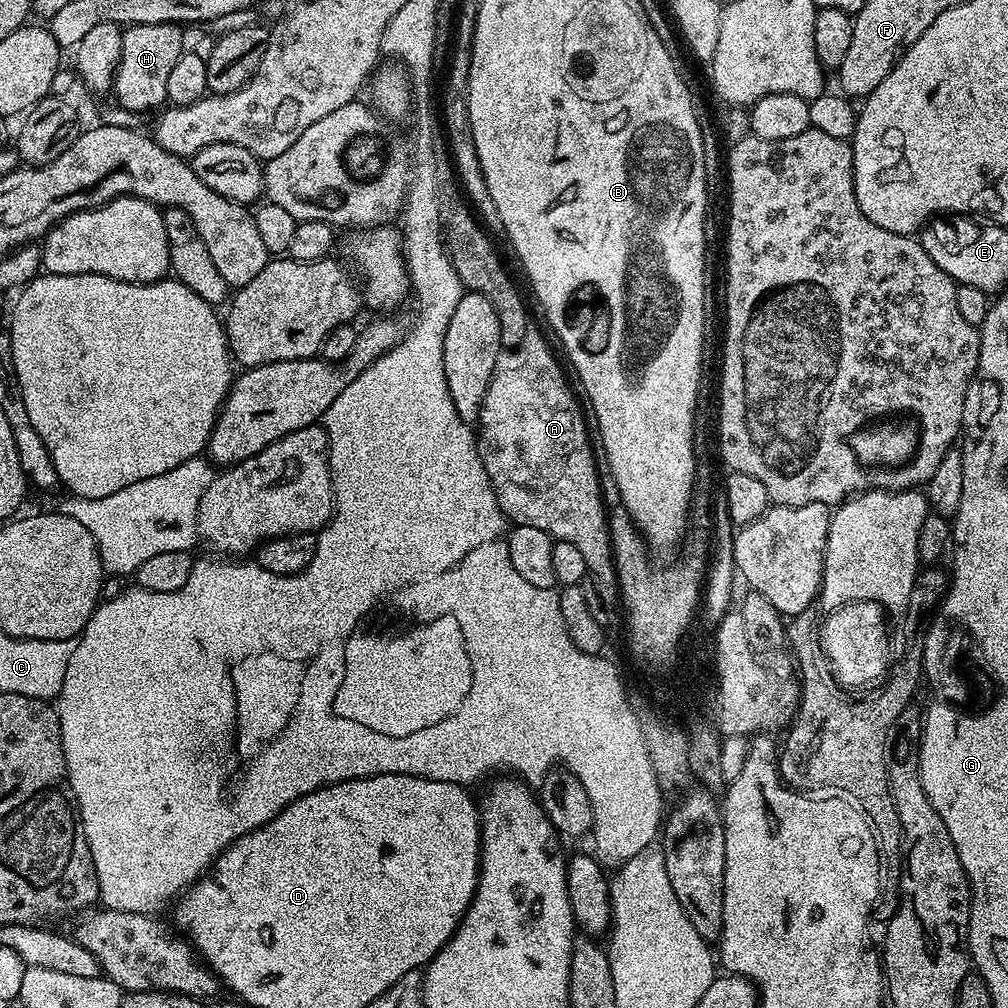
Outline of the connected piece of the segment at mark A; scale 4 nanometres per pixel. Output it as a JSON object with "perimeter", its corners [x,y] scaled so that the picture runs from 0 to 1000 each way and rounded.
{"perimeter":[[[525,327],[513,341],[516,342],[505,349],[504,346],[497,348],[496,354],[490,359],[490,371],[480,396],[476,429],[474,425],[480,465],[492,487],[492,497],[509,521],[534,522],[534,526],[542,526],[549,537],[557,536],[573,542],[577,554],[581,554],[586,574],[593,577],[599,589],[610,592],[613,587],[611,559],[607,553],[601,501],[599,493],[595,491],[593,456],[587,453],[579,409],[567,394],[563,377],[551,351],[544,346],[543,339],[531,327]]]}

